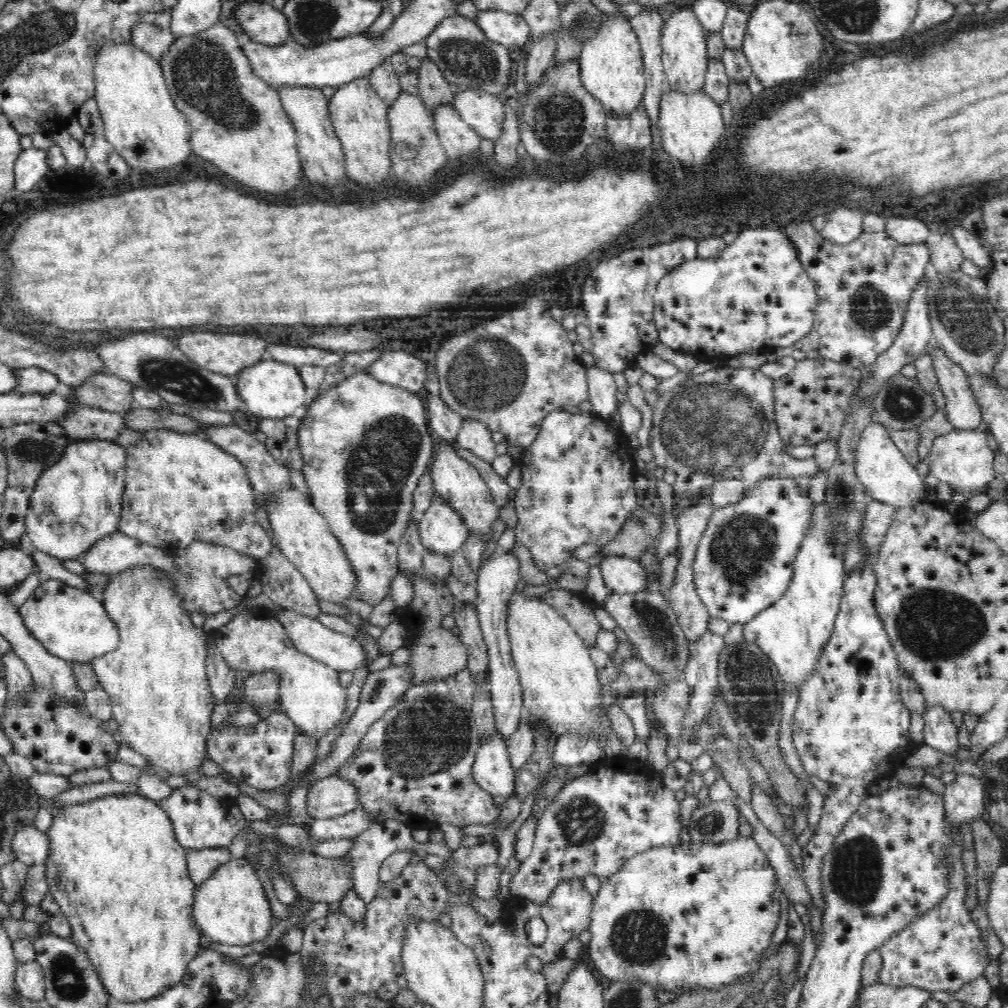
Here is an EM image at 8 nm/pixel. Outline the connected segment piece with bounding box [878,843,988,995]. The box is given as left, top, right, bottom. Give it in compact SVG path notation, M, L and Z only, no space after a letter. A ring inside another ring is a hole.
M954 844L954 866L952 892L950 896L930 914L918 918L902 934L894 936L880 948L882 968L878 980L894 987L916 988L920 992L948 992L953 995L962 986L982 977L988 966L988 953L980 937L980 929L974 924L963 905L966 893L960 846Z

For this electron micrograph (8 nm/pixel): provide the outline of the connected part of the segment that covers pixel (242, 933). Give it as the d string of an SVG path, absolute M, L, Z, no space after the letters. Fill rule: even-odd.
M246 858L230 860L197 885L192 910L202 937L214 942L230 946L262 946L271 937L274 917L262 883Z

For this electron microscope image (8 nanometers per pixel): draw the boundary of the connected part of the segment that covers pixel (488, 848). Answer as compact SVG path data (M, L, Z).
M496 842L480 843L476 847L461 846L453 851L452 858L448 865L455 868L455 872L472 889L474 888L474 868L498 862L500 847Z

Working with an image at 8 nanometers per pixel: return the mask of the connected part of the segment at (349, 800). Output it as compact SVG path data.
M338 774L326 776L310 790L308 814L313 818L328 819L362 807L362 793L358 785Z

